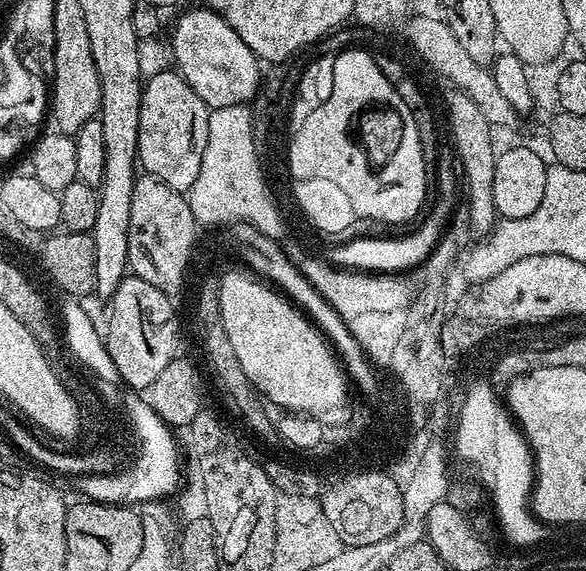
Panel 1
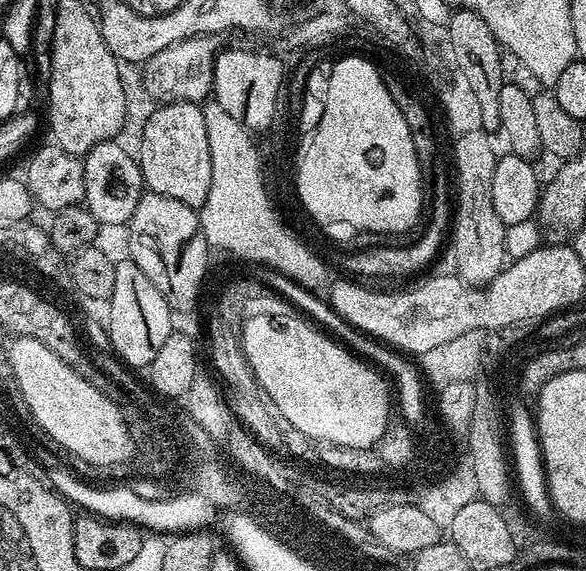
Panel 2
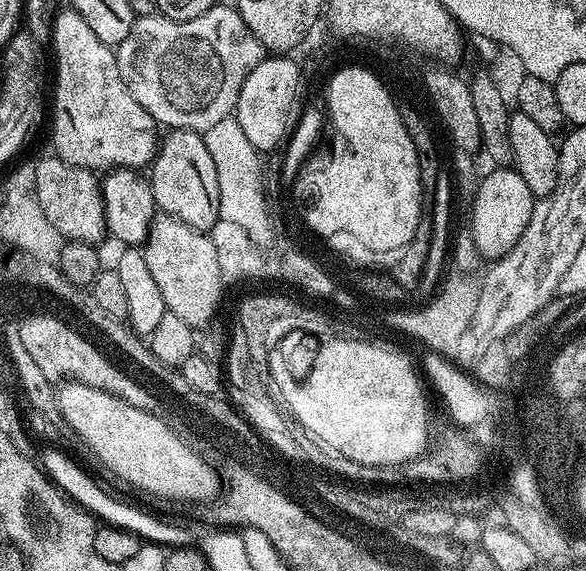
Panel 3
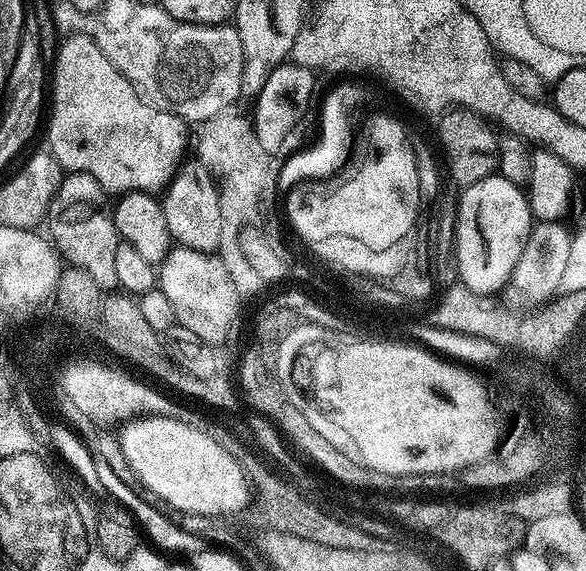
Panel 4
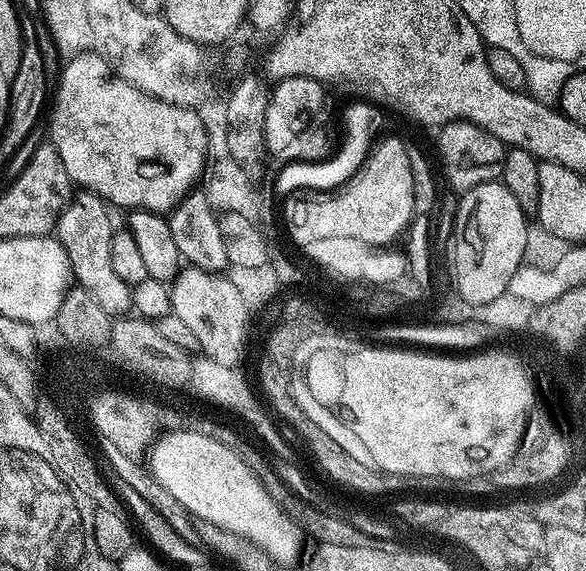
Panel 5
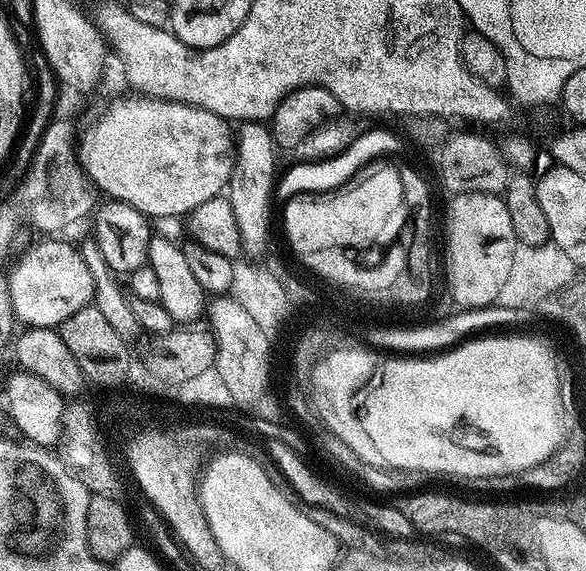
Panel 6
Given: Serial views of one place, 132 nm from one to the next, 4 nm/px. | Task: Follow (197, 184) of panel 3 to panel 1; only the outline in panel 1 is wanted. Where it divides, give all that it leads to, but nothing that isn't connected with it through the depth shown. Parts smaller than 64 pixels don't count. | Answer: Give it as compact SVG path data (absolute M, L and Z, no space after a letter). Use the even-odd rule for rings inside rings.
M176 70L145 79L140 94L138 114L138 164L147 175L166 182L175 192L188 193L202 170L202 154L208 141L208 105L194 94Z

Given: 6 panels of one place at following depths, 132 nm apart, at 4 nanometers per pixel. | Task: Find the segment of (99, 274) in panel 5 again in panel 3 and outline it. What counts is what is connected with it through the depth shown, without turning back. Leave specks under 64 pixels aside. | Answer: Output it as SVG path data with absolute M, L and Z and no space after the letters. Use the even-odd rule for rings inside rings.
M49 154L45 160L37 159L35 163L37 202L46 221L54 226L64 240L99 245L100 239L105 239L108 230L104 199L100 194L101 177L93 169L74 166L55 154Z

